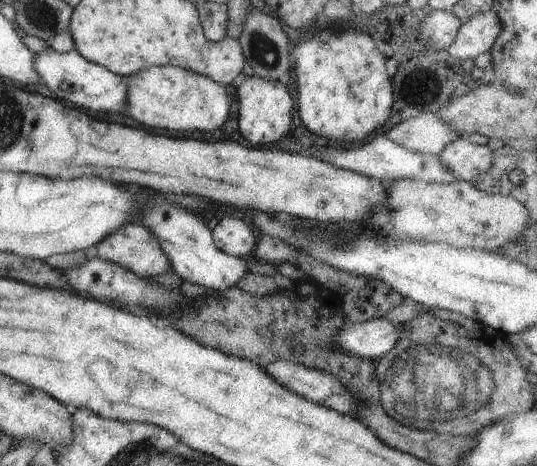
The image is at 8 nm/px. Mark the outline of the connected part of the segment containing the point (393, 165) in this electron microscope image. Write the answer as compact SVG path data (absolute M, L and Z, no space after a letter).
M376 136L371 142L363 143L356 148L339 149L331 148L311 148L309 156L315 156L317 160L336 166L337 168L347 169L358 172L366 177L376 177L380 181L393 181L394 179L421 179L427 182L437 181L448 183L455 181L456 178L449 172L449 169L440 162L438 155L426 155L403 148L385 136Z

